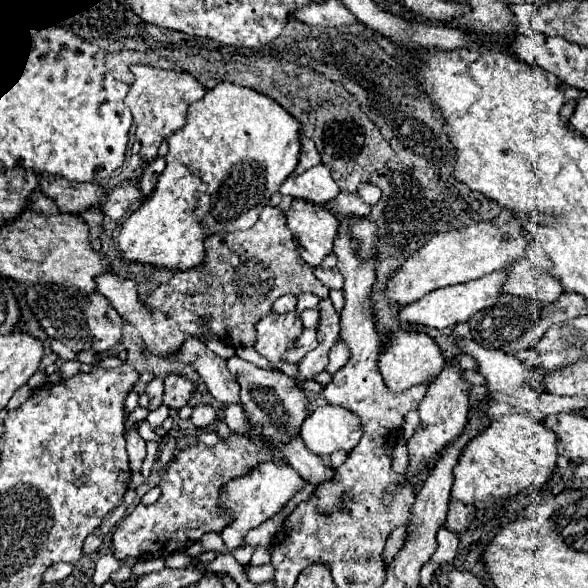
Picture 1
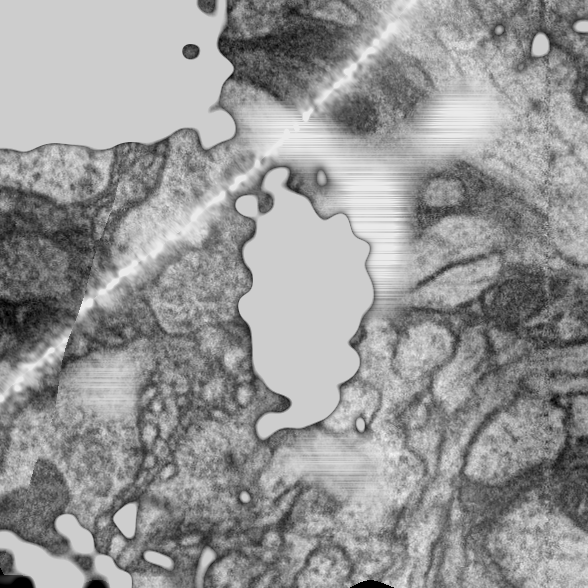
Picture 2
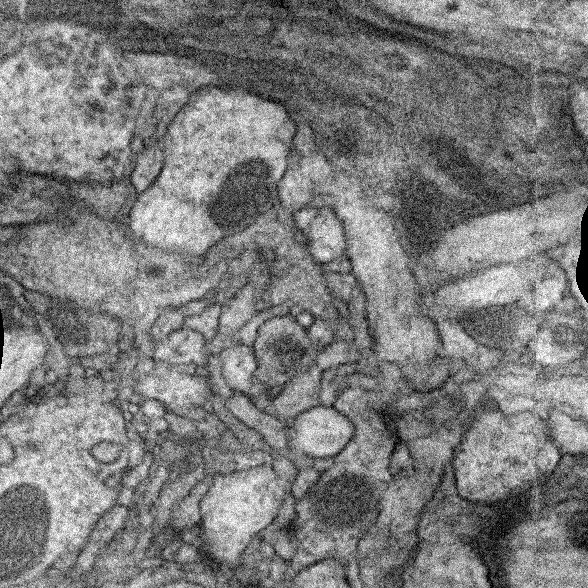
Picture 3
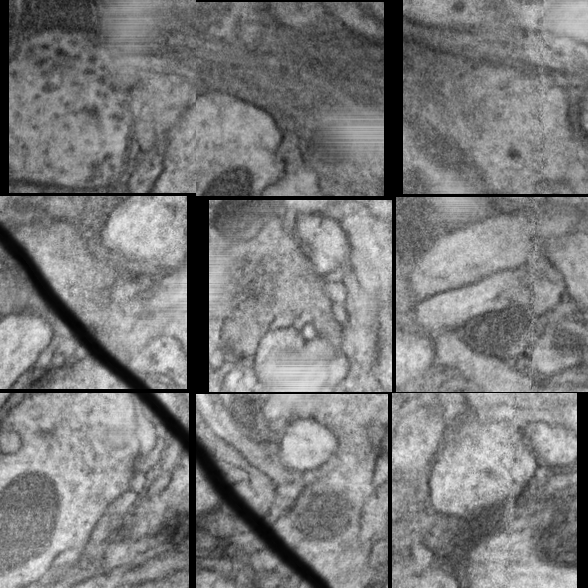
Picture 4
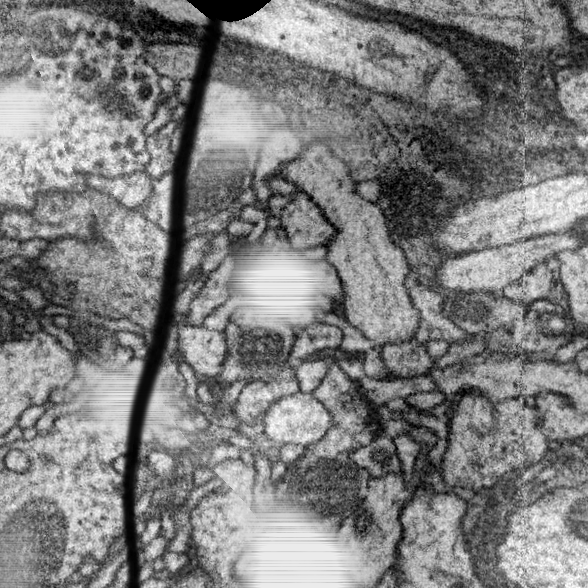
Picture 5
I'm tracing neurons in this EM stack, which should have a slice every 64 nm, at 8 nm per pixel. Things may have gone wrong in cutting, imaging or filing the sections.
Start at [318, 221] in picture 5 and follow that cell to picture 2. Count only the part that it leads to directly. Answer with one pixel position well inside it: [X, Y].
[323, 206]

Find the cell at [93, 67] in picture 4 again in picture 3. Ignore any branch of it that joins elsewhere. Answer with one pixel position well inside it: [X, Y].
[61, 108]

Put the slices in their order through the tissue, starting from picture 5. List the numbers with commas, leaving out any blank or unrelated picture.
5, 3, 4, 1, 2

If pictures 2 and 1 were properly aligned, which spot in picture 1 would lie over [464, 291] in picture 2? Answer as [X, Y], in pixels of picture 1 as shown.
[451, 313]

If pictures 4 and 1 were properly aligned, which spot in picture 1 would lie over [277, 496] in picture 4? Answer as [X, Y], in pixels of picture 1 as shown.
[299, 479]

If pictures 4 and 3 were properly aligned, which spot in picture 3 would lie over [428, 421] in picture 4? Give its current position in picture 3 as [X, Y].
[451, 411]

